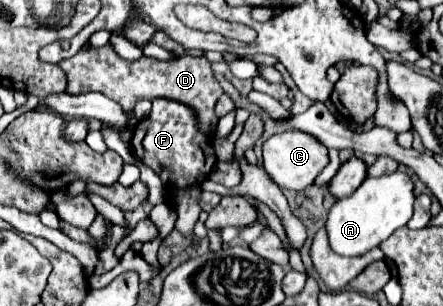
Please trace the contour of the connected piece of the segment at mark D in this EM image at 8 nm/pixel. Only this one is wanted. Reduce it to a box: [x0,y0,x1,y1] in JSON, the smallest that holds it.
[59,44,223,134]

